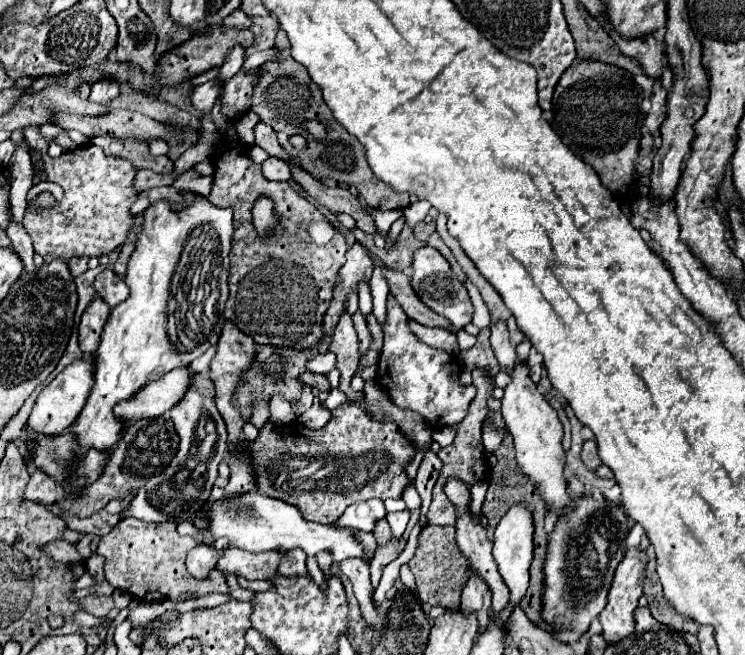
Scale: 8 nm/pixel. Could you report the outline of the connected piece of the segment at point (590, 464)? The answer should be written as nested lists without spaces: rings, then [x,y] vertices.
[[[586,441],[584,443],[584,449],[582,449],[582,461],[588,469],[596,469],[602,465],[600,457],[598,457],[598,447],[596,447],[596,441]]]

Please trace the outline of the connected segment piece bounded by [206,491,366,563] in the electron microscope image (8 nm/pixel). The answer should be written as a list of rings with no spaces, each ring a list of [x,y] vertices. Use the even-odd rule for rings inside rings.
[[[244,493],[240,497],[232,499],[222,499],[214,503],[214,507],[206,513],[210,519],[210,531],[214,539],[218,537],[228,537],[230,547],[238,547],[244,551],[252,553],[262,553],[262,551],[288,551],[294,547],[304,549],[308,557],[314,557],[318,551],[326,549],[334,555],[334,561],[344,561],[350,557],[358,557],[366,561],[364,547],[356,537],[354,529],[338,527],[332,523],[308,523],[304,517],[300,517],[300,511],[284,501],[276,501],[272,497],[266,497],[262,493]]]

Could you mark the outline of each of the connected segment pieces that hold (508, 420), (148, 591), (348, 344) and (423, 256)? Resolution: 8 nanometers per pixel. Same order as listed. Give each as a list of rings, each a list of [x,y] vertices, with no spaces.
[[[516,361],[512,369],[506,371],[510,375],[510,383],[504,387],[502,397],[502,419],[506,423],[506,429],[514,437],[516,447],[516,459],[518,467],[536,489],[540,489],[542,499],[546,505],[560,515],[566,505],[570,505],[570,495],[566,491],[566,477],[564,477],[564,449],[562,449],[562,423],[558,421],[556,411],[550,407],[550,403],[544,399],[544,395],[536,389],[536,383],[530,379],[530,369],[526,363]]]
[[[134,517],[122,519],[108,535],[102,537],[98,545],[98,553],[106,559],[104,573],[112,587],[128,591],[132,597],[140,601],[160,601],[168,599],[172,603],[180,603],[186,599],[198,599],[206,593],[228,593],[228,585],[222,573],[210,575],[200,581],[194,579],[186,567],[186,553],[196,545],[194,537],[180,537],[176,533],[176,523],[168,521],[168,525],[152,525]]]
[[[348,313],[340,315],[338,325],[332,331],[332,345],[330,349],[336,355],[336,369],[340,371],[340,385],[338,389],[342,393],[346,393],[346,397],[350,401],[356,401],[358,397],[362,397],[360,391],[352,391],[350,389],[350,381],[352,381],[352,373],[358,367],[358,339],[356,339],[356,331],[352,325],[352,319]]]
[[[422,247],[414,253],[414,263],[412,263],[412,269],[414,269],[414,277],[412,277],[412,287],[416,289],[416,295],[436,313],[448,317],[452,321],[452,325],[456,329],[462,329],[466,327],[470,321],[472,321],[472,313],[474,313],[474,307],[472,307],[472,301],[468,297],[468,291],[466,287],[462,285],[462,281],[454,275],[454,271],[450,269],[448,261],[440,255],[440,251],[436,251],[434,247]]]

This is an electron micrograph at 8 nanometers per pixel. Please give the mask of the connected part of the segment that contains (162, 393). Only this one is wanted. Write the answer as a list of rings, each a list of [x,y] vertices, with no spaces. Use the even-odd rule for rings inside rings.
[[[172,369],[160,381],[140,389],[132,401],[122,401],[116,405],[116,415],[124,417],[126,423],[138,419],[156,419],[184,399],[192,381],[194,373],[190,369]]]

